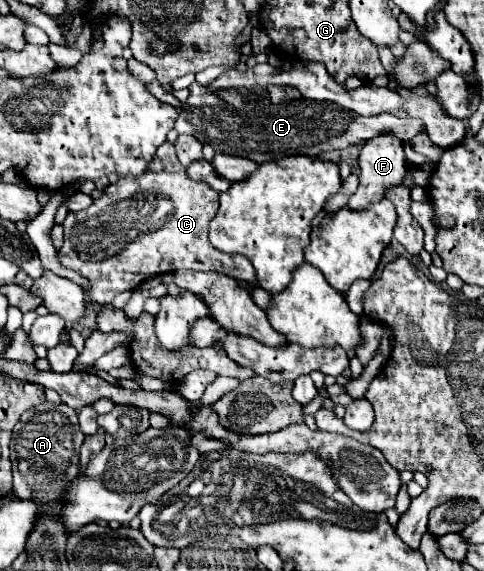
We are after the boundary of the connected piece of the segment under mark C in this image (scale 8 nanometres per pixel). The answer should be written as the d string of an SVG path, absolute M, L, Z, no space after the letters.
M167 141L155 153L155 159L147 167L145 175L137 179L119 179L109 185L103 191L103 197L95 199L89 209L69 213L63 221L65 241L59 261L63 267L89 281L85 295L79 285L51 271L43 271L43 275L33 281L31 293L43 299L49 313L55 313L71 323L83 313L87 299L87 315L77 319L77 325L95 329L97 311L93 309L93 303L107 305L115 295L133 291L149 277L163 275L167 271L219 271L233 275L233 279L255 283L255 269L247 257L225 255L209 243L209 221L217 215L217 209L219 193L203 181L193 181L179 163L175 147Z

